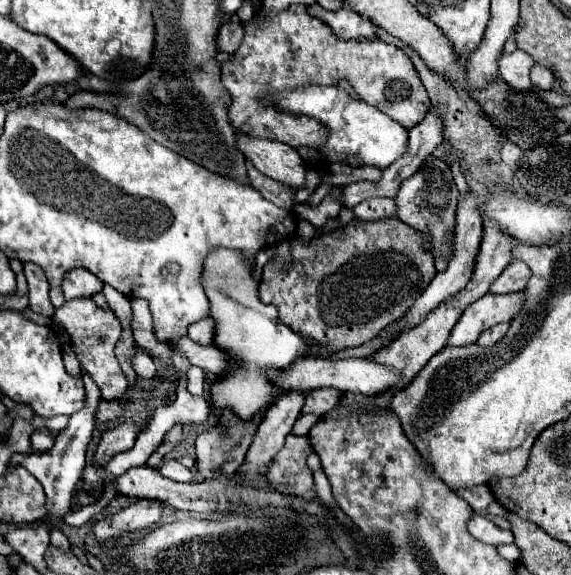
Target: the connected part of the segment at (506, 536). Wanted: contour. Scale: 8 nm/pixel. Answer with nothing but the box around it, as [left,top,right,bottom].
[467,514,513,546]

